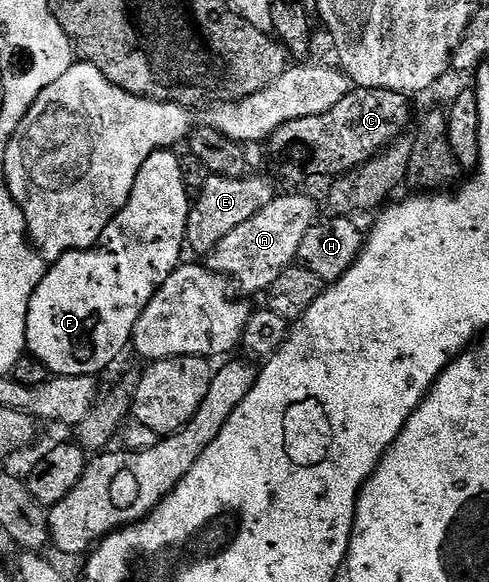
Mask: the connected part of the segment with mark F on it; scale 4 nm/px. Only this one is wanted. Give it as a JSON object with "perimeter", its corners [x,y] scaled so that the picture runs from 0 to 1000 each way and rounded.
{"perimeter":[[[323,256],[309,266],[309,273],[301,273],[301,280],[292,280],[292,287],[284,287],[284,301],[276,308],[276,321],[268,328],[268,335],[260,342],[260,349],[239,364],[235,376],[223,380],[223,387],[211,397],[211,404],[198,412],[194,421],[184,428],[160,428],[155,435],[133,435],[119,448],[106,450],[94,460],[88,479],[72,493],[72,500],[63,507],[63,521],[59,522],[59,540],[55,541],[55,576],[51,577],[51,591],[57,605],[65,612],[78,613],[90,627],[100,632],[102,643],[119,648],[143,648],[145,644],[170,644],[172,648],[188,648],[207,644],[207,639],[245,610],[254,600],[266,598],[272,570],[276,569],[276,555],[284,548],[284,541],[301,527],[301,521],[309,521],[313,509],[325,500],[325,493],[346,474],[362,464],[362,457],[372,454],[370,426],[380,426],[378,392],[382,390],[382,376],[391,357],[391,332],[387,338],[387,325],[378,320],[378,290],[370,285],[370,277],[360,270],[360,261],[344,256]]]}

